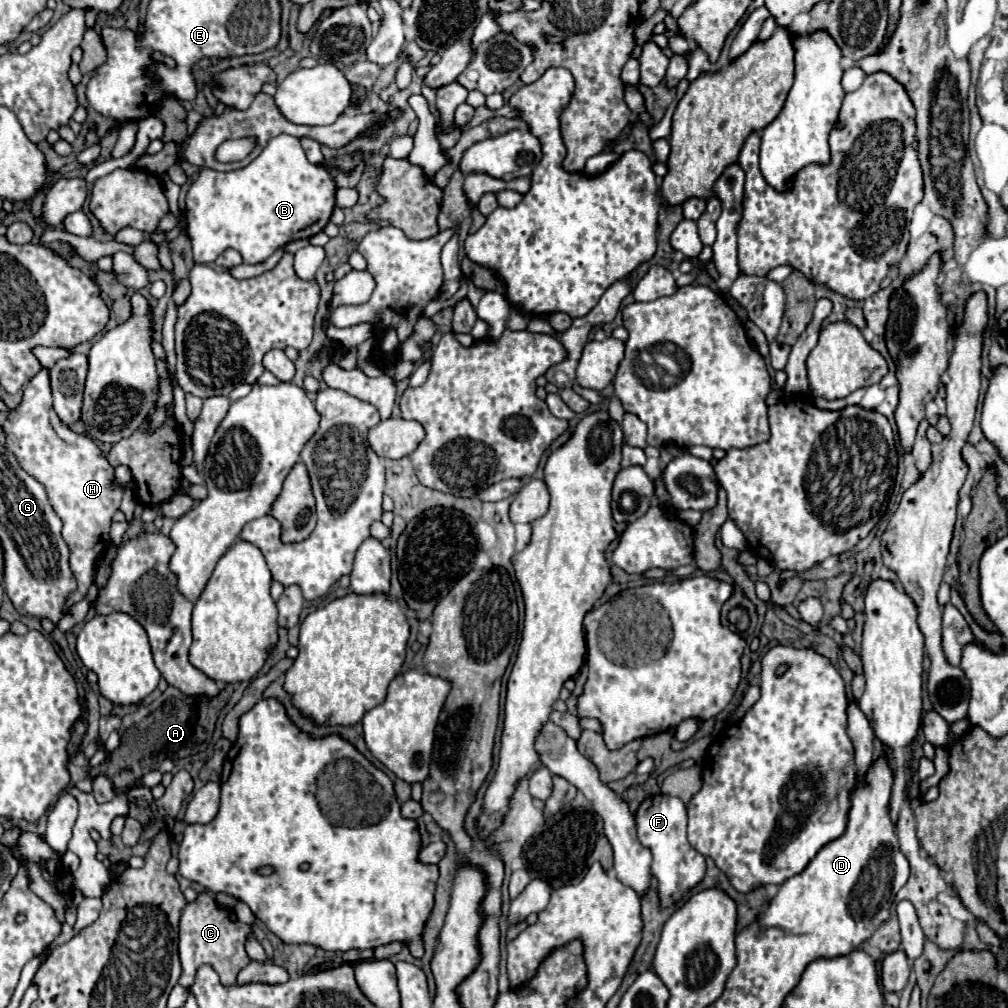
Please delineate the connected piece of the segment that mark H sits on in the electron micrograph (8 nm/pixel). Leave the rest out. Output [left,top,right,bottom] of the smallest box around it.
[4,369,124,607]

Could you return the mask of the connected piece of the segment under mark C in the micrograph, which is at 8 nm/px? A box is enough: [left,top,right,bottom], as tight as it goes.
[178,891,250,989]

